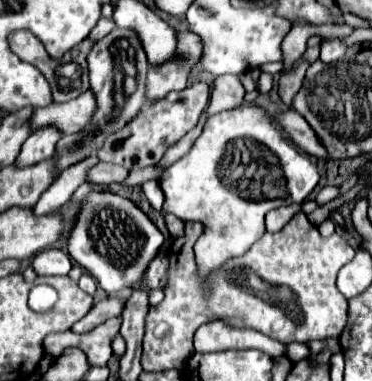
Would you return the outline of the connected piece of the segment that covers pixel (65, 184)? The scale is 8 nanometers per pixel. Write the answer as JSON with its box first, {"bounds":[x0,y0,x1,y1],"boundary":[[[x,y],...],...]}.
{"bounds":[33,155,99,215],"boundary":[[[93,155],[93,157],[87,157],[75,165],[69,167],[69,171],[65,169],[61,173],[61,177],[41,195],[41,199],[35,203],[33,211],[37,215],[43,215],[43,213],[49,213],[53,209],[59,209],[61,205],[69,203],[71,195],[75,193],[75,189],[85,181],[85,173],[97,163],[99,159]]]}

